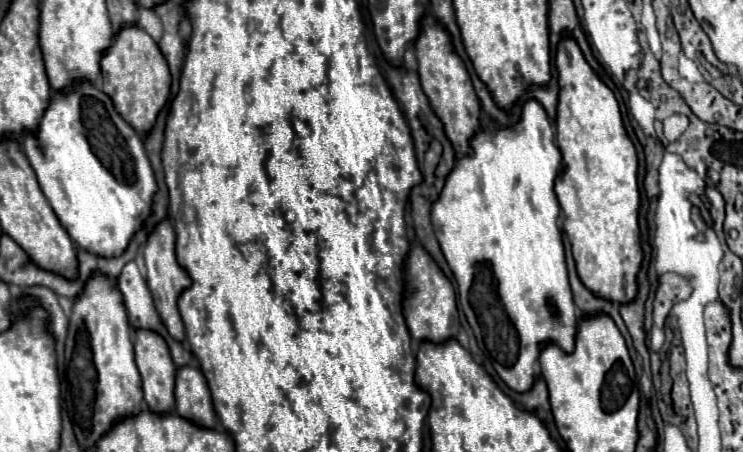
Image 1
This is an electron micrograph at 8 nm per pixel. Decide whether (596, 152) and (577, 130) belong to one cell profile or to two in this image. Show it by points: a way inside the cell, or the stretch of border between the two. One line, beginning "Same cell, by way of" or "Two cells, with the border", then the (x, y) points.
Same cell, by way of (590, 139)

